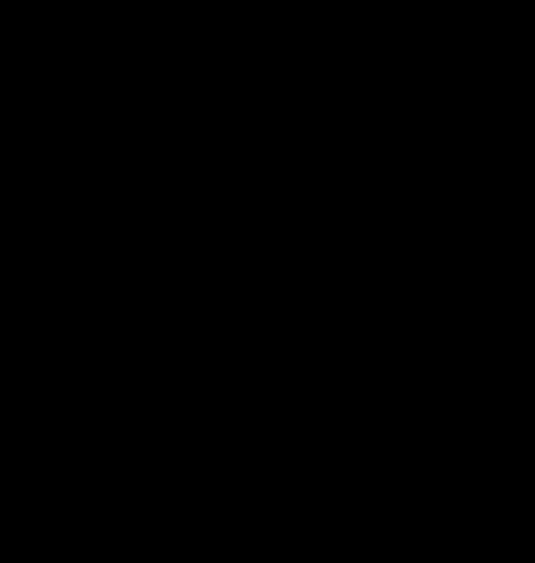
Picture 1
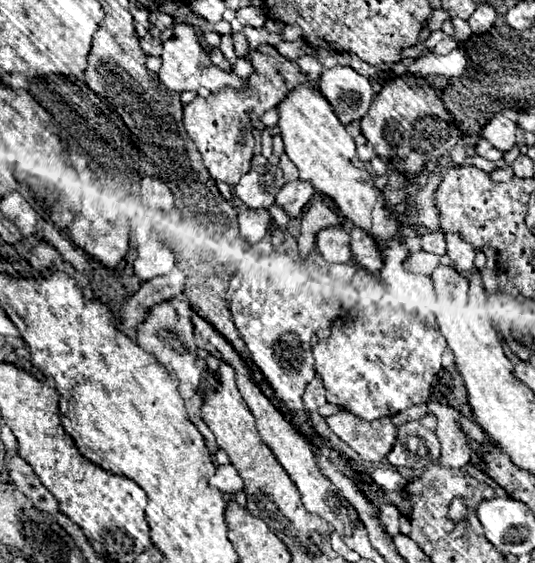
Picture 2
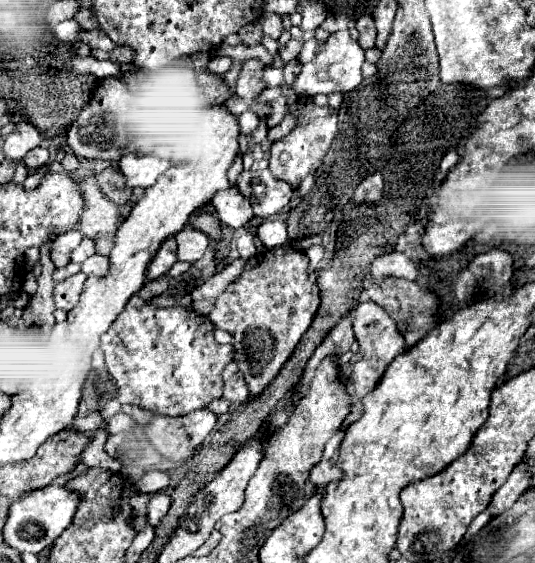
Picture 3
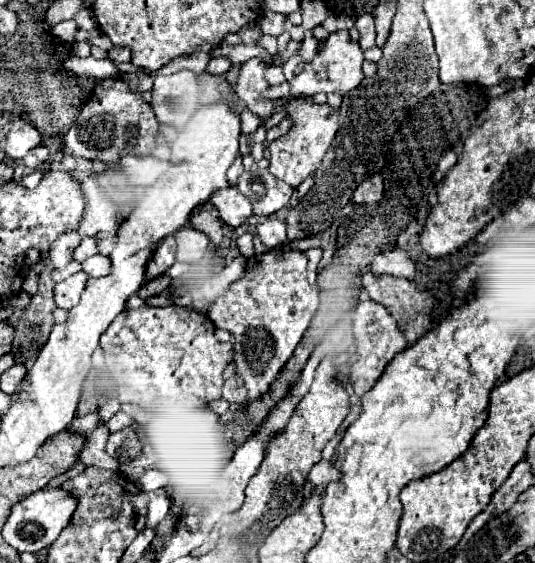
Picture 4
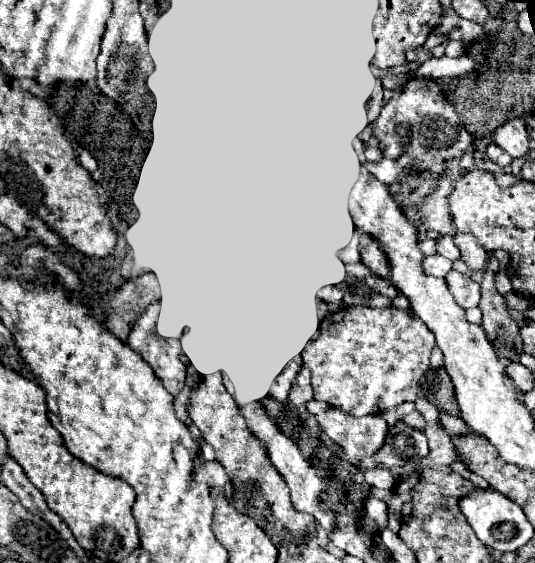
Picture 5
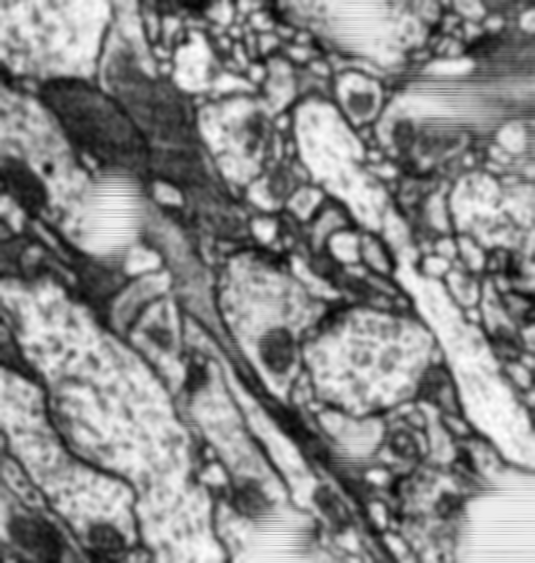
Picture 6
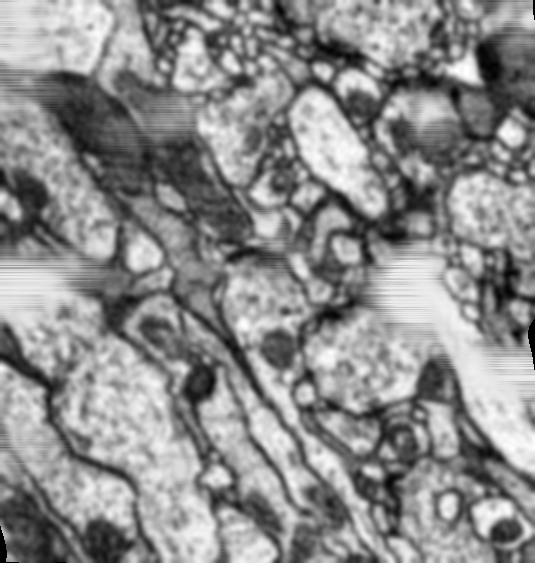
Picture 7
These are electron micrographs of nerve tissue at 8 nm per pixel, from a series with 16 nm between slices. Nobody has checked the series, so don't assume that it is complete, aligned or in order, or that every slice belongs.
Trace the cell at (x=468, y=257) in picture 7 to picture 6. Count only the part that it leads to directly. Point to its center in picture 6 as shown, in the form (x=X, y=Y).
(x=474, y=257)

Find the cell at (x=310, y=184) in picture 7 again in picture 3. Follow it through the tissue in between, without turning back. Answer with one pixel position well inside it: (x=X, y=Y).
(x=232, y=210)

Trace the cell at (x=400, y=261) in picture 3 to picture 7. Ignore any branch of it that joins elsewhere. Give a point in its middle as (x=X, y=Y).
(x=144, y=255)

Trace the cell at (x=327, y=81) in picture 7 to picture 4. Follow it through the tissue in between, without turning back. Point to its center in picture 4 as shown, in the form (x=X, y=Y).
(x=220, y=65)

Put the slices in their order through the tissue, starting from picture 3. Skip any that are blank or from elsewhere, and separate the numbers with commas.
3, 4, 5, 6, 2, 7

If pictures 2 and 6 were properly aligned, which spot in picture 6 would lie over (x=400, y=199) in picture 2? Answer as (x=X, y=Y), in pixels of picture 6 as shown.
(x=411, y=202)

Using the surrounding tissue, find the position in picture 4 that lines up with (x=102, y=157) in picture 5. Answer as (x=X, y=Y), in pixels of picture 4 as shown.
(x=432, y=157)

